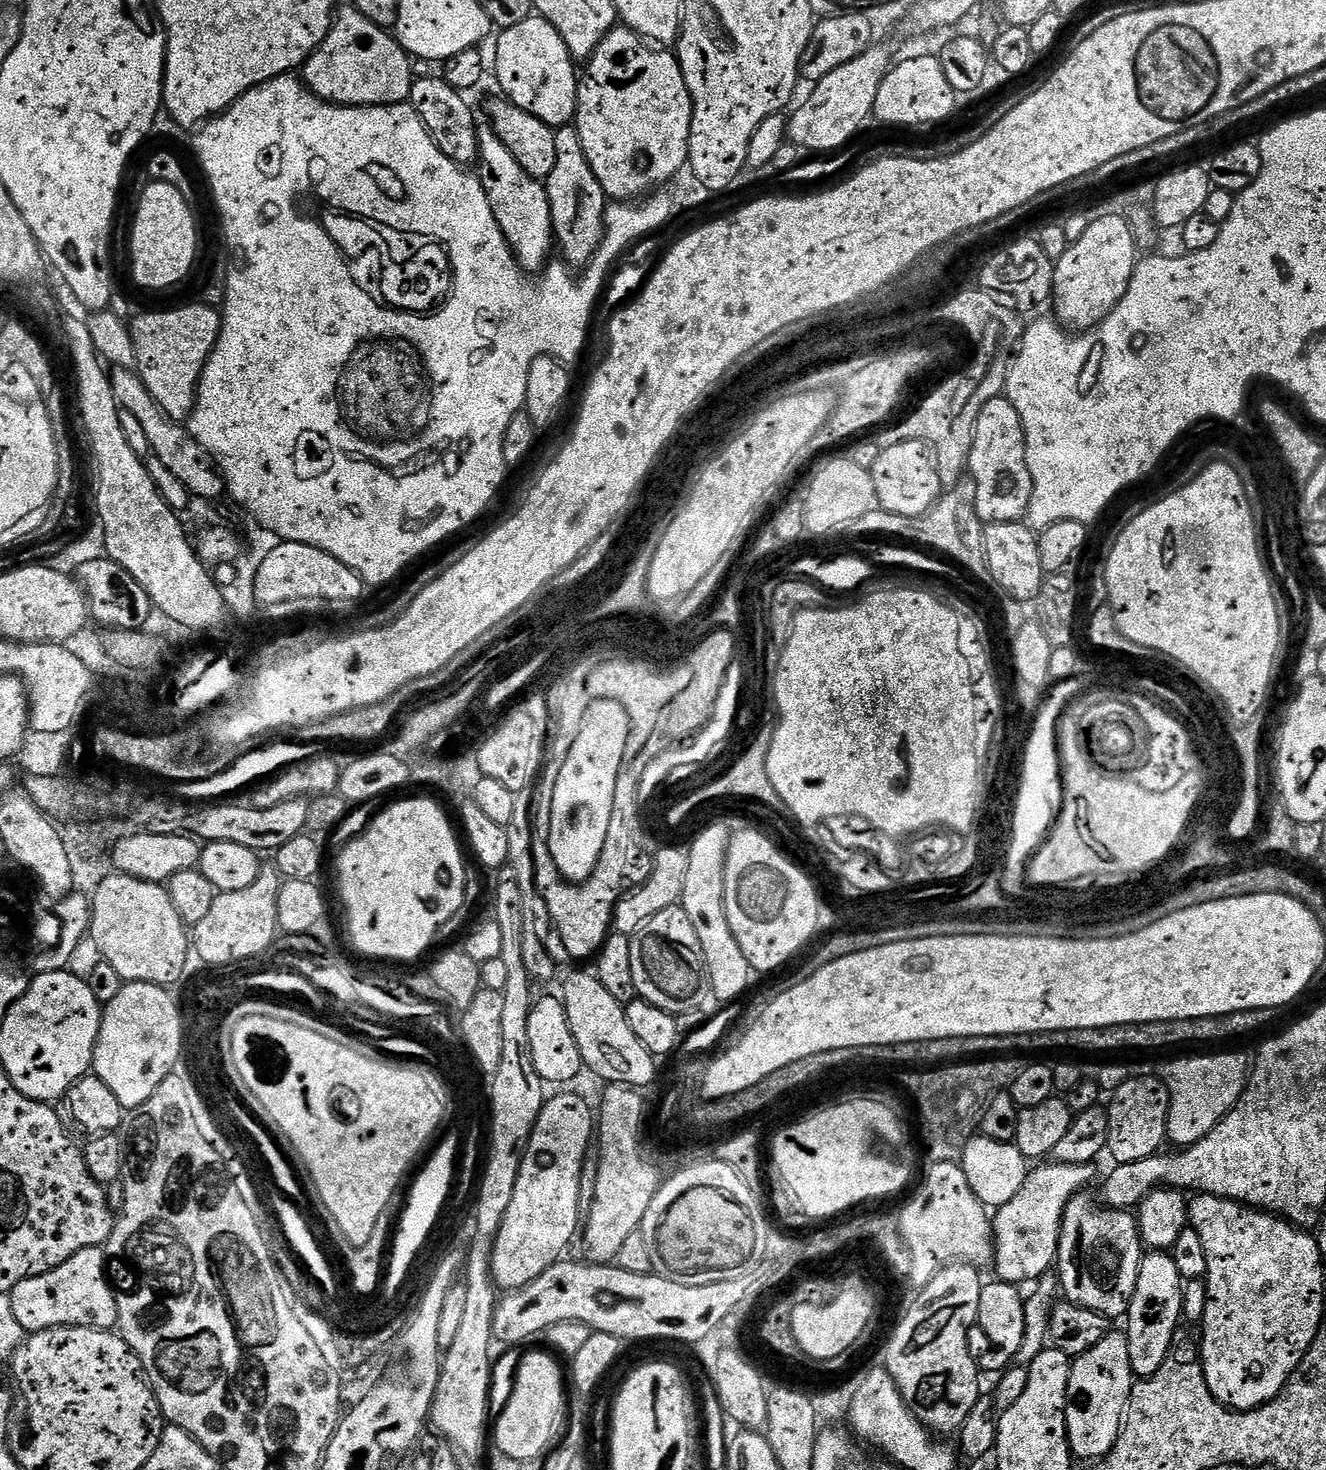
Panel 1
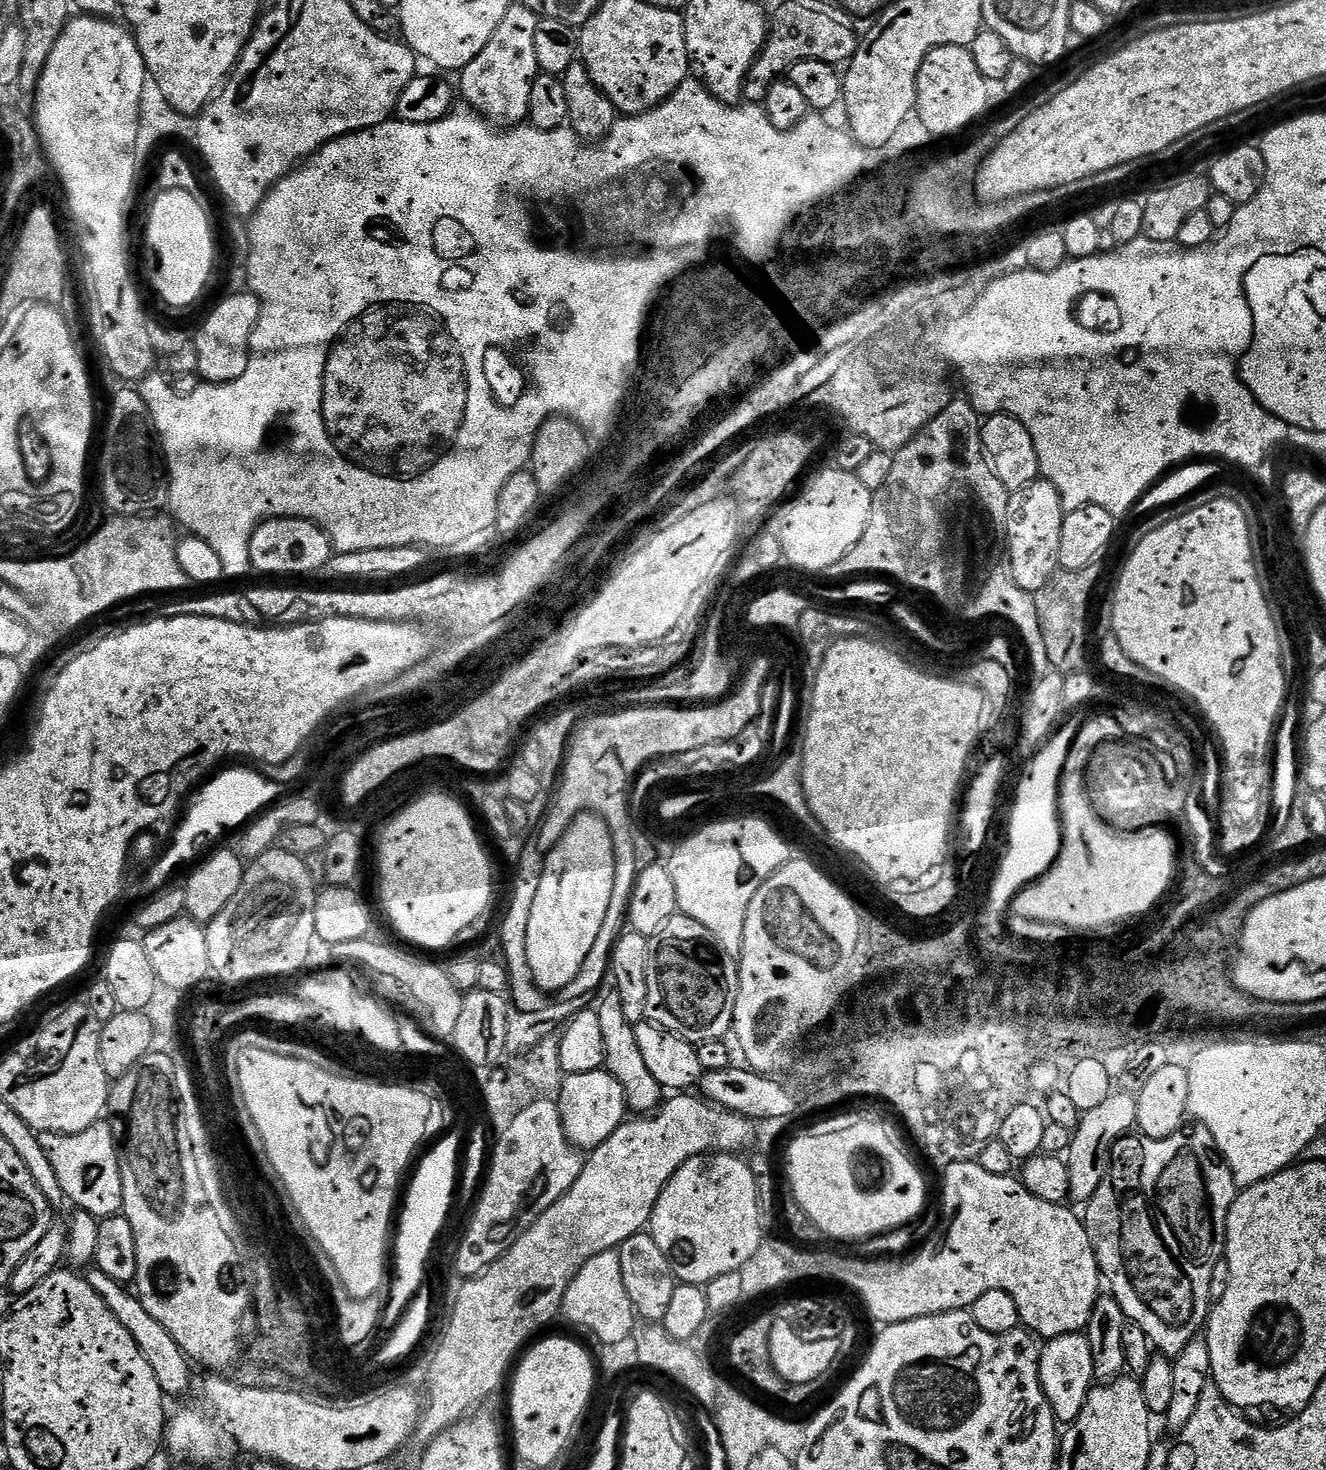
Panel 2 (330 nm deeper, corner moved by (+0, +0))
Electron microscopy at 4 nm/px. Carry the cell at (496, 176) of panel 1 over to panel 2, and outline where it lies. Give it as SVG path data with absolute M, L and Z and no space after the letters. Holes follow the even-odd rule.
M523 2L512 3L502 22L498 22L498 30L494 30L490 42L486 42L486 50L482 50L482 54L459 73L458 88L462 100L468 103L465 105L493 125L520 126L528 120L530 90L540 72L538 50L534 50L540 22L541 17Z

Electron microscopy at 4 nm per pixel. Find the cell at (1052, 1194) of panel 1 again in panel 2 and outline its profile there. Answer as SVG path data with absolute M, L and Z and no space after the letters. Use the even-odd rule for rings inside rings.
M1113 1091L1106 1102L1094 1106L1094 1110L1083 1113L1080 1124L1072 1132L1072 1142L1066 1153L1066 1163L1070 1170L1070 1196L1074 1201L1087 1202L1094 1198L1098 1186L1102 1186L1108 1172L1108 1162L1112 1147L1123 1136L1136 1128L1136 1098L1128 1092Z

